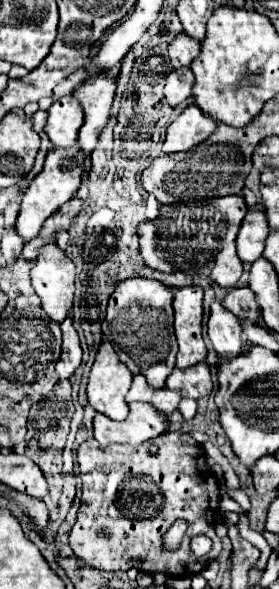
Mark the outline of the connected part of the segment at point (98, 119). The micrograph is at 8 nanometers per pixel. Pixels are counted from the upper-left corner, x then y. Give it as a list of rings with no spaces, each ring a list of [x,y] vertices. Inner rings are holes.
[[[106,76],[90,78],[74,92],[74,98],[82,104],[84,110],[84,124],[78,132],[78,142],[76,142],[84,152],[84,158],[90,158],[92,150],[98,144],[98,136],[108,122],[108,112],[114,92],[116,92],[116,80]]]

